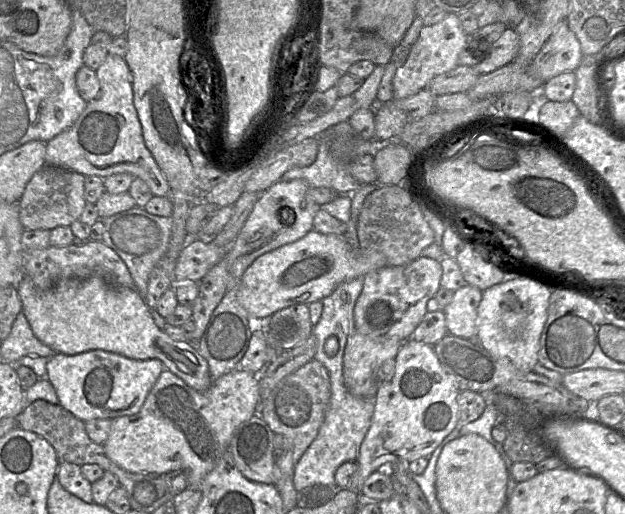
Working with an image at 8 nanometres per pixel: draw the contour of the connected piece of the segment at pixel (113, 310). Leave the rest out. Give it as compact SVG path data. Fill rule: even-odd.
M24 275L19 285L17 286L18 295L22 304L22 312L28 320L31 330L34 335L45 345L51 348L55 353L61 353L65 355L77 355L91 350L104 350L115 354L122 355L124 357L136 360L158 359L162 361L166 370L170 371L178 378L183 380L188 386L193 389L203 392L206 391L211 385L210 372L207 361L198 353L197 346L192 346L189 341L174 341L167 336L161 329L159 329L154 323L151 314L150 307L146 304L145 300L141 298L136 288L118 287L108 284L106 281L99 277L88 278L68 278L63 279L55 283L51 288L47 290L39 290L34 285L32 279L28 275Z

